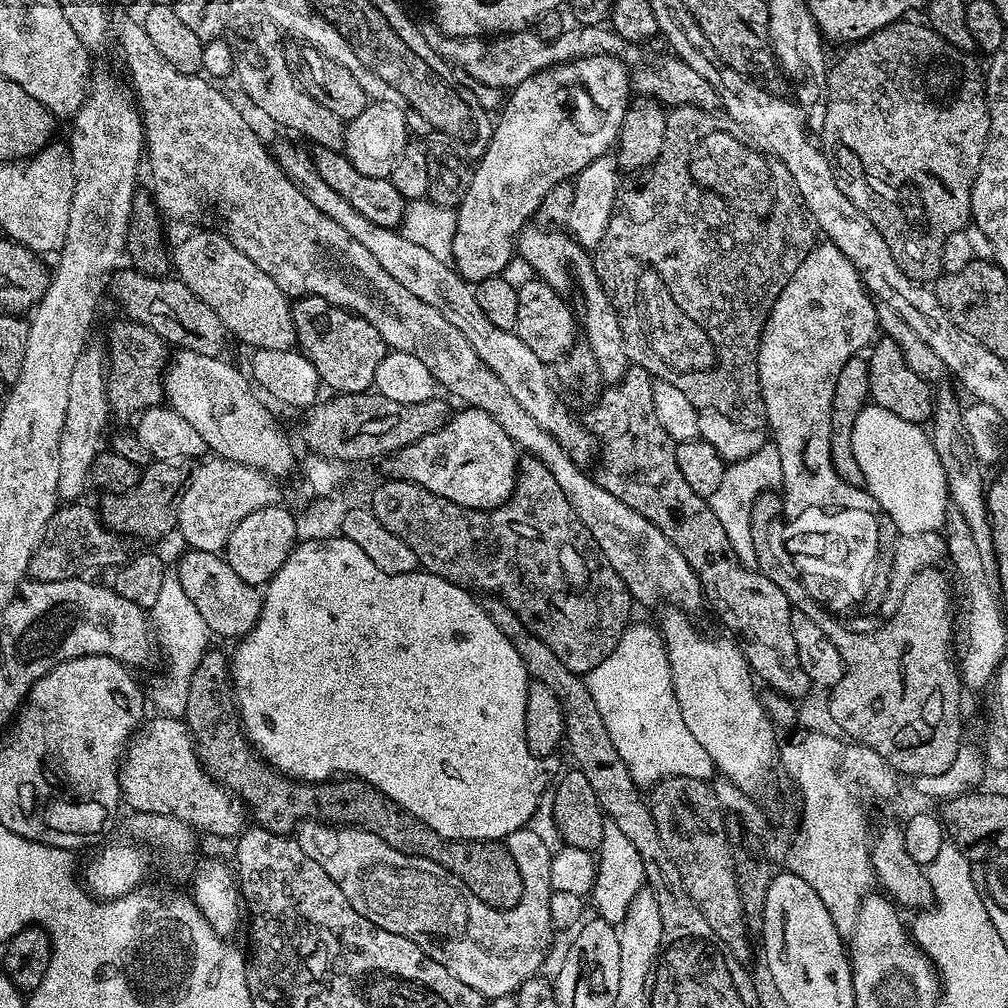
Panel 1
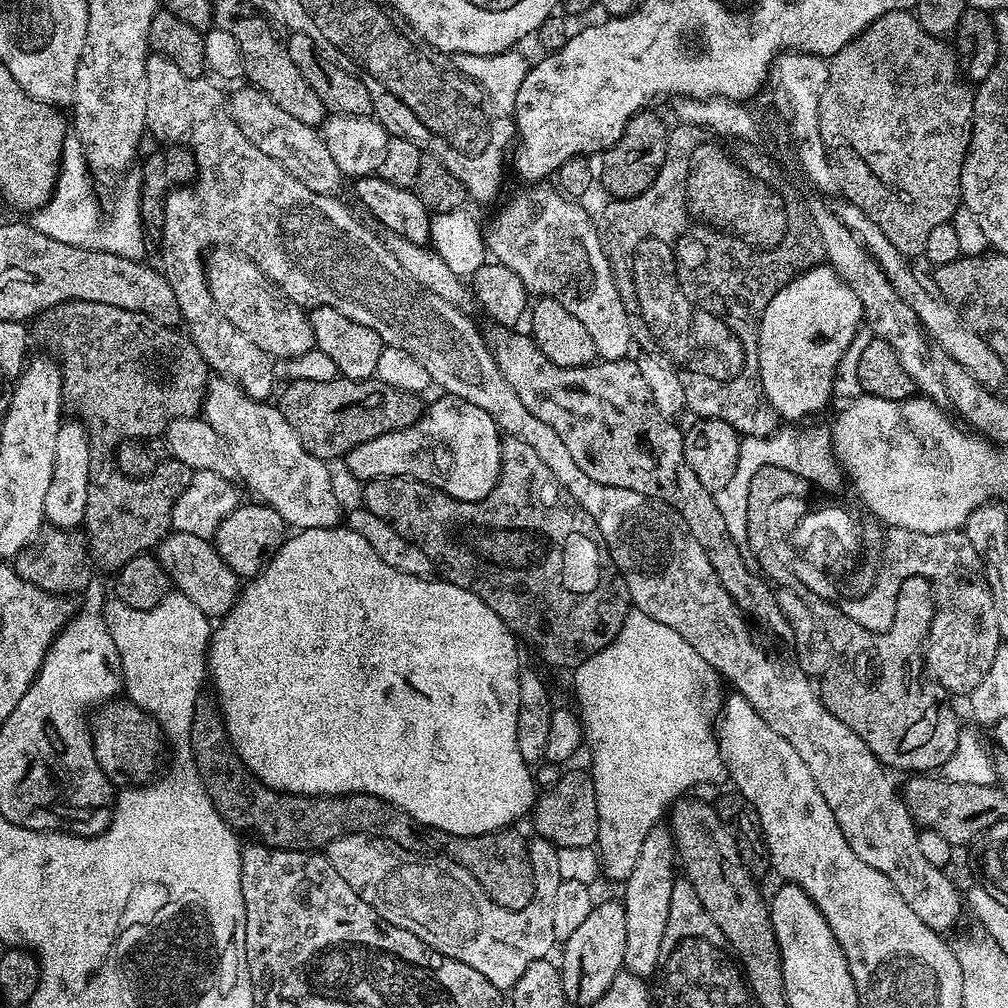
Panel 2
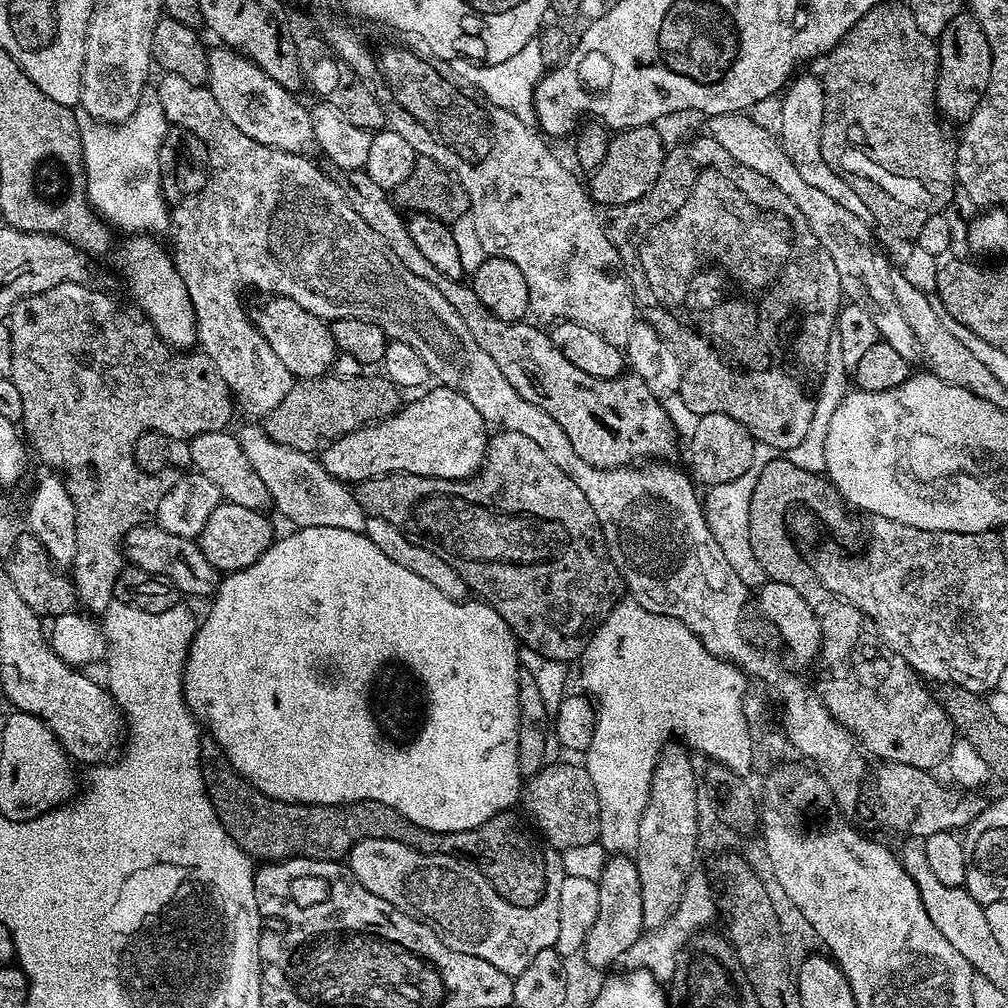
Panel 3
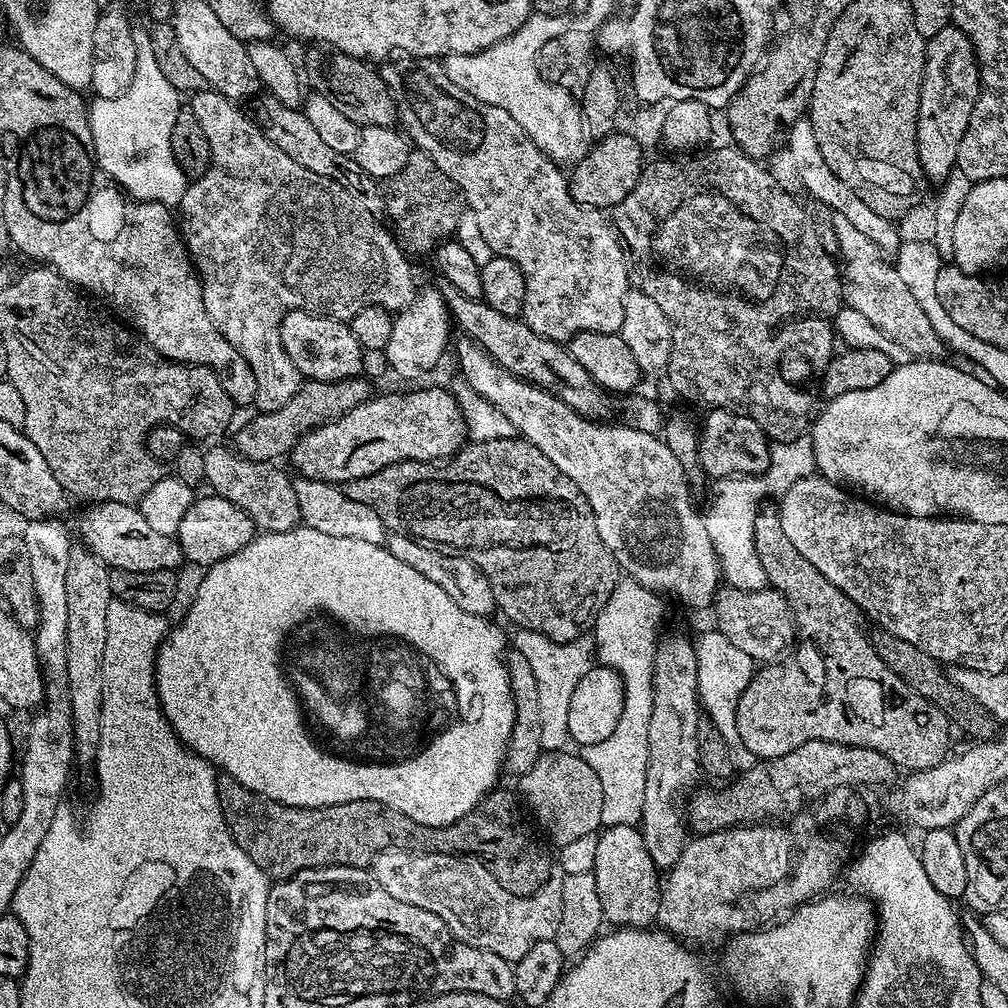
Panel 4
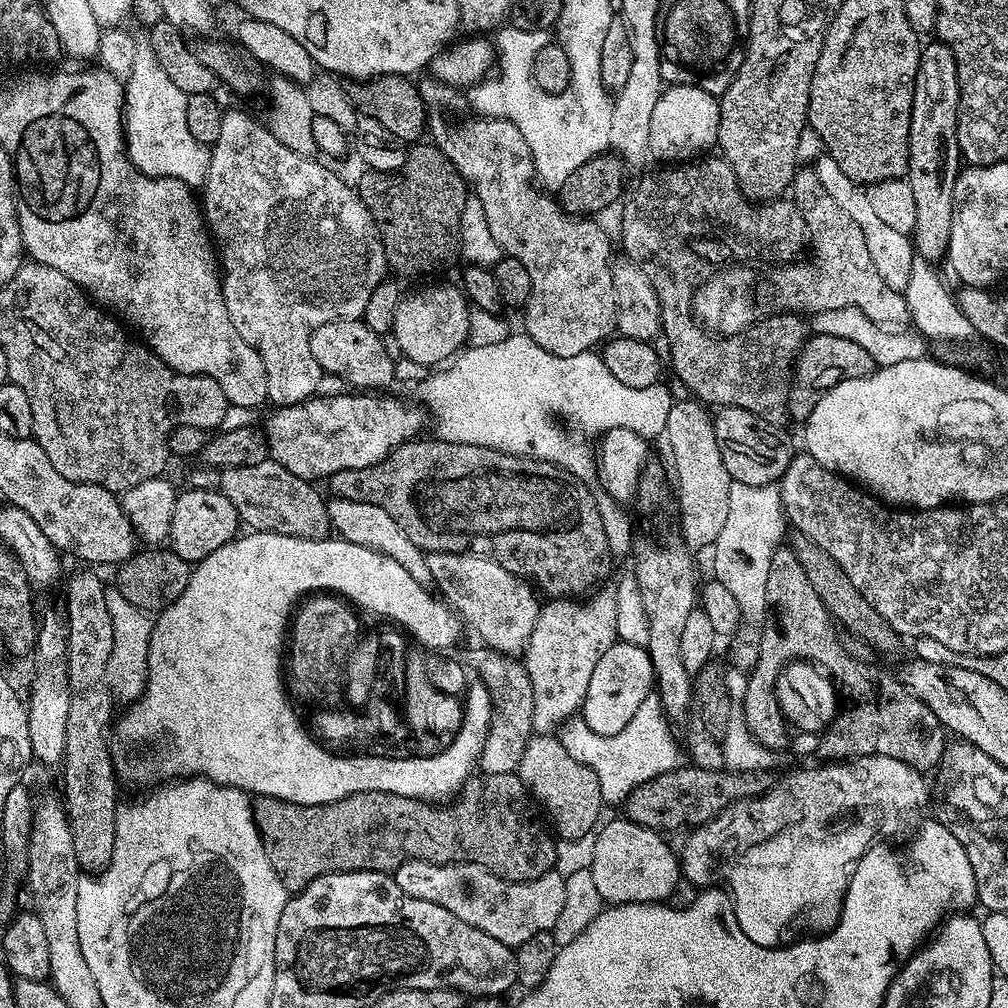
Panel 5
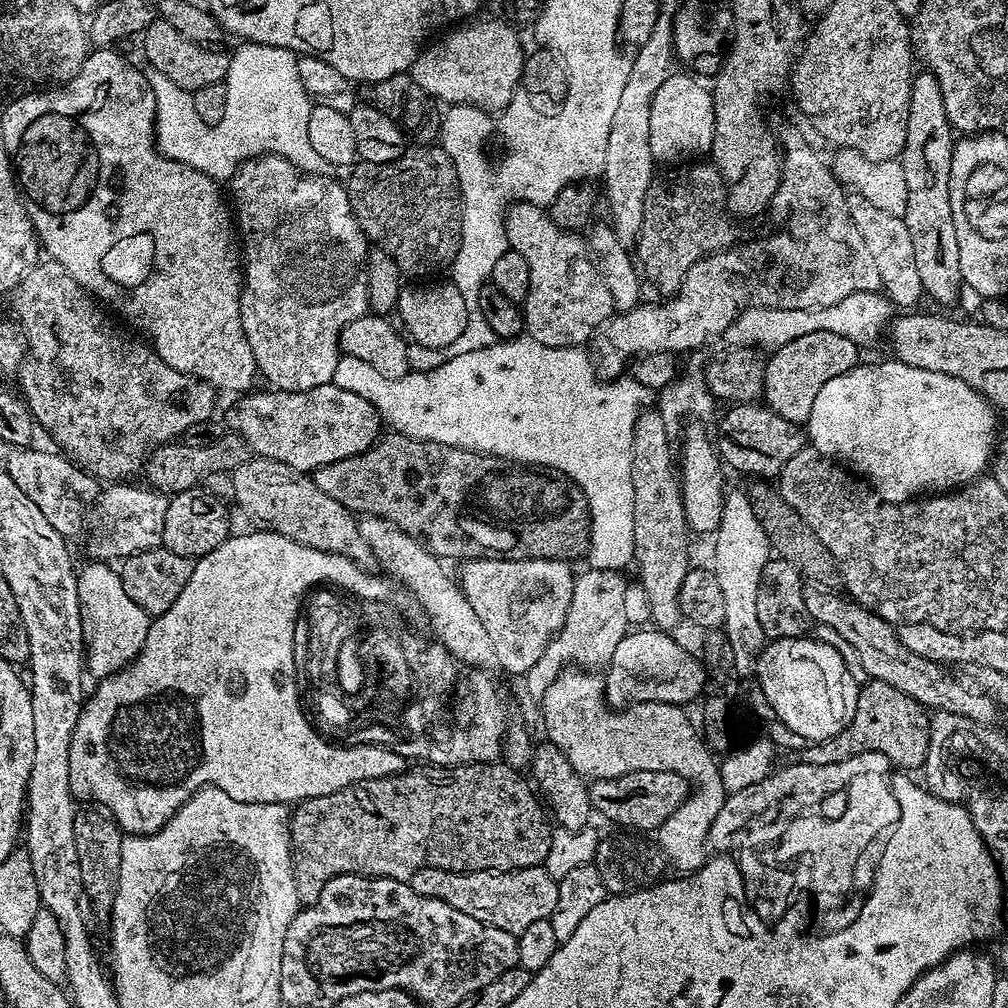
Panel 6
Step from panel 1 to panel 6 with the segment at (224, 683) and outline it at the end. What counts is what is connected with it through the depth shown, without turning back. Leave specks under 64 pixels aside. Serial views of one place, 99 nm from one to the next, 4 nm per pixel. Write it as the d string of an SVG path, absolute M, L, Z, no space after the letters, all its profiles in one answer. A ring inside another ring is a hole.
M493 762L424 769L425 772L405 770L395 776L360 780L334 794L322 794L295 805L290 816L292 873L301 905L313 904L318 894L322 894L322 886L336 876L377 876L408 882L423 868L512 872L516 868L538 868L545 863L554 828L544 817L545 805L536 801L533 785L516 776L515 767Z

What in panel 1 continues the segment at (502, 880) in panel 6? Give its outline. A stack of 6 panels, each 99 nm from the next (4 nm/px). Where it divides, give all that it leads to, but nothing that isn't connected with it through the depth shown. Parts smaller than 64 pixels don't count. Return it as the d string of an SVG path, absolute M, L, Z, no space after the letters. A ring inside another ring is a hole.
M306 820L295 829L294 839L307 856L314 858L314 862L318 862L318 866L330 874L354 910L374 922L374 926L390 930L390 934L410 938L410 942L417 944L431 960L446 966L446 970L450 970L460 982L466 982L466 986L478 990L484 997L511 996L522 986L522 982L543 969L540 967L548 956L548 947L554 935L550 918L550 898L553 894L551 860L554 852L542 842L542 838L538 838L538 834L534 834L531 826L520 828L510 837L510 851L524 879L524 893L512 908L502 909L486 906L486 902L477 898L453 869L444 868L426 858L407 856L405 852L394 850L394 846L382 842L382 838L363 832L361 828L335 828L327 822Z

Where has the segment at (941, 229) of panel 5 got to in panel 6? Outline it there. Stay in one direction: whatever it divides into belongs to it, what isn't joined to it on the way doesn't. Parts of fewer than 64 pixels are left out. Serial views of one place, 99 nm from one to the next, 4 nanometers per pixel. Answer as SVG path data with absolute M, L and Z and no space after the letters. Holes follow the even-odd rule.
M927 70L917 71L912 78L912 93L910 94L910 114L906 118L906 142L904 143L904 151L900 153L898 159L902 170L906 174L906 210L904 211L904 221L906 222L906 230L910 230L910 243L914 250L914 263L918 270L918 278L924 287L924 296L930 298L933 296L940 304L952 304L960 296L960 288L965 287L962 278L962 266L958 262L958 230L954 230L954 214L950 206L950 162L952 161L952 150L954 147L954 129L948 123L948 115L946 114L946 102L942 100L942 86L938 86L938 78L933 72Z

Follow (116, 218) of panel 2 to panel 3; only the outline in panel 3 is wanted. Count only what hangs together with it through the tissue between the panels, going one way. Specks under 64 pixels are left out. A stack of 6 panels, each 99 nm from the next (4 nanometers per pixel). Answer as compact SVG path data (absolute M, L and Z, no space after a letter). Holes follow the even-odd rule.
M154 94L140 100L134 114L122 123L104 124L82 107L73 109L82 142L85 192L93 209L111 226L126 234L167 235L171 209L161 190L158 154L170 127Z

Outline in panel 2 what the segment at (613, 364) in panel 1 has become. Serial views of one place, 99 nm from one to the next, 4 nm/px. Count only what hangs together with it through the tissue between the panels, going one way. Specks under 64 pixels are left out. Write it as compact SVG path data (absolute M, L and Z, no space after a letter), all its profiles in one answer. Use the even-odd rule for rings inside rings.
M544 182L535 186L528 186L525 192L520 192L492 220L492 225L486 228L486 248L491 259L498 264L510 266L518 278L527 286L529 293L537 297L548 297L558 302L586 330L590 330L590 338L594 338L596 355L600 360L623 360L629 355L628 347L634 344L634 327L630 314L620 297L612 267L604 253L604 244L600 240L597 225L588 217L588 212L583 208L583 203L571 199L560 190Z

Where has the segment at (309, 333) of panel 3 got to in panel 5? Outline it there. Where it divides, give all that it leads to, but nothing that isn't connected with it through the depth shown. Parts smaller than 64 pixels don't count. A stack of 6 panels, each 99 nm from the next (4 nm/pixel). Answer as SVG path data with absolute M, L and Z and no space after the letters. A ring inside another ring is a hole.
M363 319L358 320L335 320L334 322L326 322L322 326L318 326L312 335L309 336L310 350L314 354L314 358L318 362L321 373L329 376L340 376L349 385L352 384L356 390L384 390L391 380L397 379L396 366L394 356L384 349L385 341L374 330L370 330L370 326L364 324Z

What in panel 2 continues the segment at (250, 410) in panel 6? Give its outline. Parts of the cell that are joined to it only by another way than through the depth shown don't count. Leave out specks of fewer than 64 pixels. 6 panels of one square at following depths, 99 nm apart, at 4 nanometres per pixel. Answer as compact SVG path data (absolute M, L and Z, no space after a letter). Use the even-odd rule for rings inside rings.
M440 394L433 404L429 403L425 407L418 422L398 432L387 432L378 438L372 438L362 446L354 446L354 450L348 452L346 463L360 482L377 480L383 476L408 476L412 480L434 485L438 490L450 494L450 498L458 498L462 502L478 502L489 496L496 489L496 483L500 481L502 433L497 428L494 418L490 418L486 410L474 406L474 402Z

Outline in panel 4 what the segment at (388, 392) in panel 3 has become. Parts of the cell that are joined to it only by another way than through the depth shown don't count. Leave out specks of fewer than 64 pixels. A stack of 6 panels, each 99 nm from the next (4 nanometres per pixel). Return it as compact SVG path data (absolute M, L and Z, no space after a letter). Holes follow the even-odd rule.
M364 378L350 380L309 380L305 379L300 389L277 412L260 412L252 416L236 432L235 451L259 464L276 462L279 456L287 457L292 448L299 442L310 429L323 424L329 424L332 420L342 418L354 406L358 406L364 400L373 395L372 388L364 381Z

